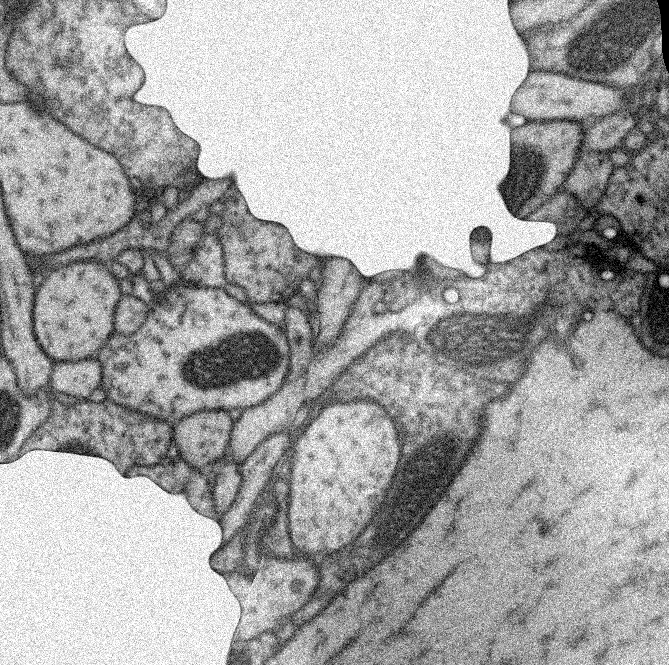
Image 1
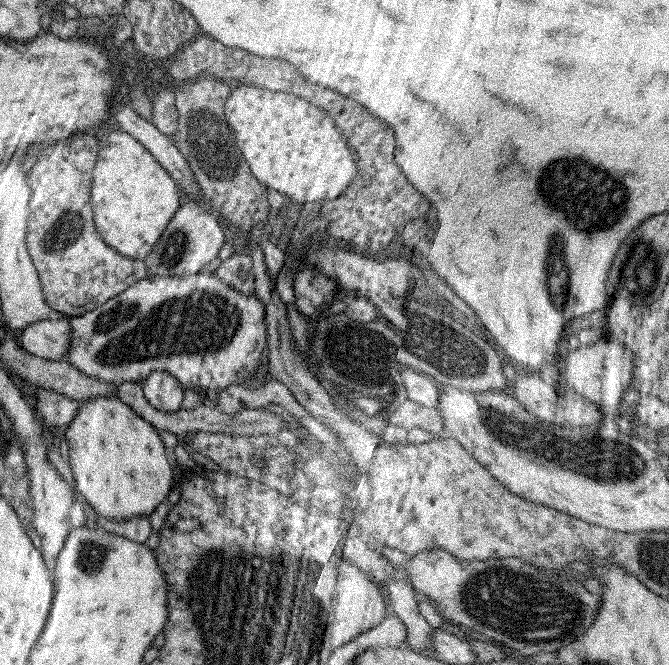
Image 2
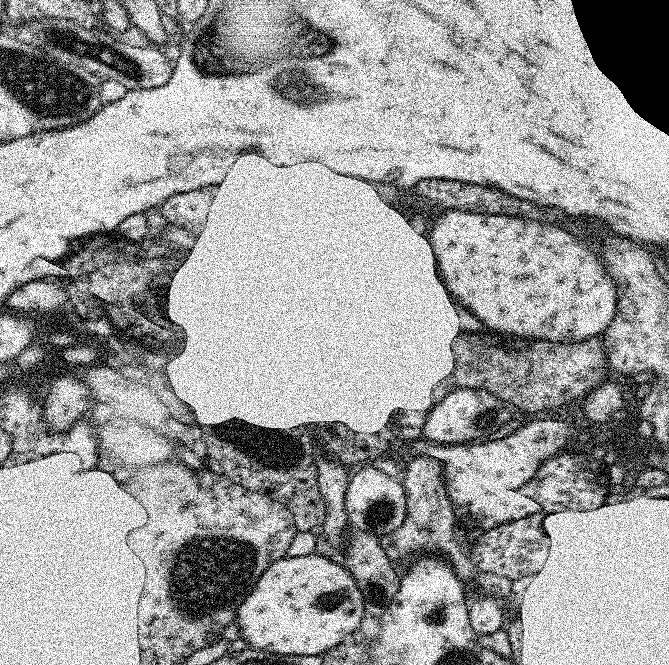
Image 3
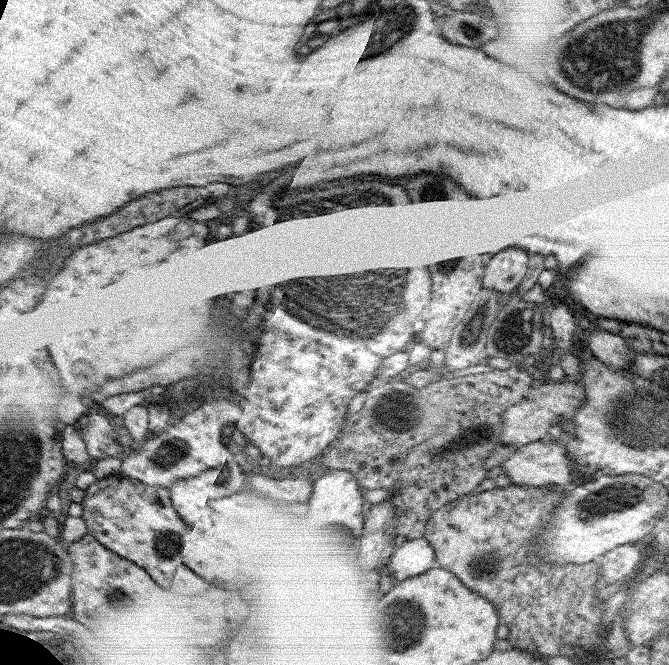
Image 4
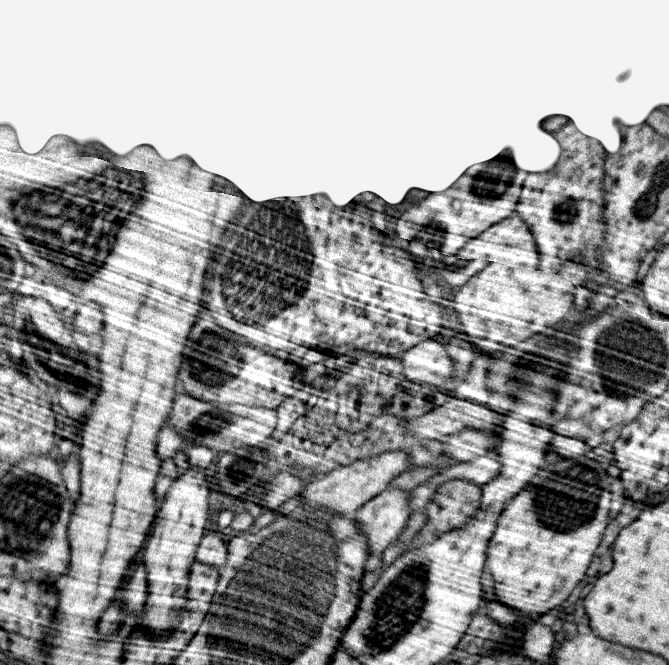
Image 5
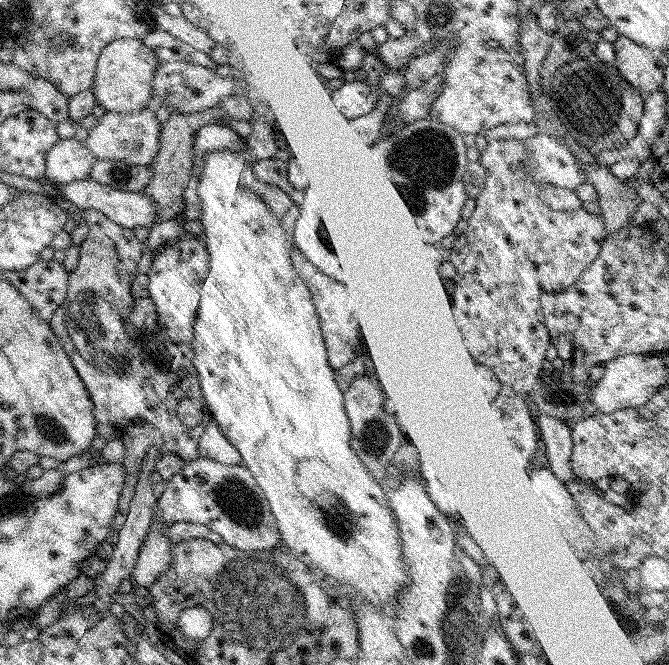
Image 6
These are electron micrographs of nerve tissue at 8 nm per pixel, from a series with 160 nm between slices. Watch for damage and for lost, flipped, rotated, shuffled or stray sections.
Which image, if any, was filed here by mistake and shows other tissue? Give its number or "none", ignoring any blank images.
6

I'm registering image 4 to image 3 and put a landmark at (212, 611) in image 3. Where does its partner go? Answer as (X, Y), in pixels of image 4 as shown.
(500, 606)

